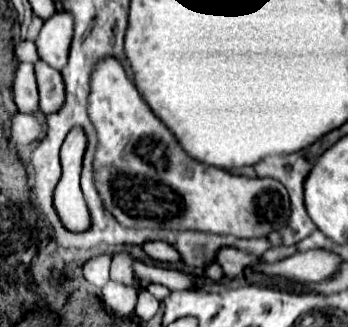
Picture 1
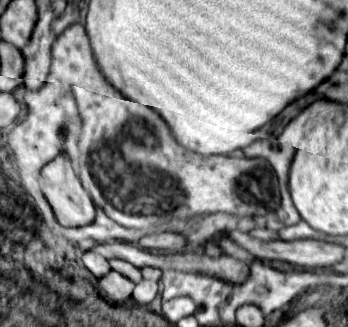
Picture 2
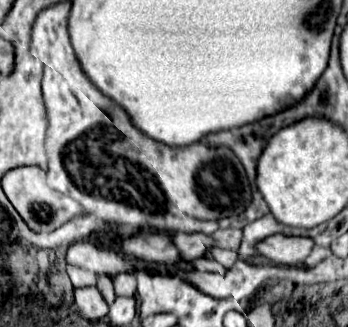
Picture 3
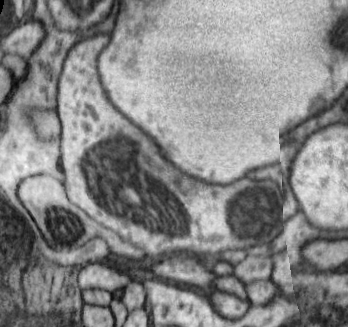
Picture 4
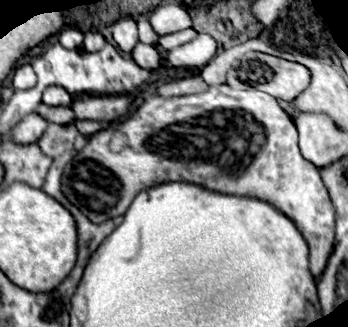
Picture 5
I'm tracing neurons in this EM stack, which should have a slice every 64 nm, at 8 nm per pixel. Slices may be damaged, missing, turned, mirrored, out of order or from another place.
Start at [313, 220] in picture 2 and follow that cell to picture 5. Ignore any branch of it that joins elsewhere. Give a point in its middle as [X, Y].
[32, 239]

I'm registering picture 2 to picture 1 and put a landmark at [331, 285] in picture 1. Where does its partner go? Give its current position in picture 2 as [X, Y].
[326, 266]

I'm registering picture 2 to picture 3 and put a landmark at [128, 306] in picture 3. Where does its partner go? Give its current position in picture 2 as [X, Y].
[152, 292]

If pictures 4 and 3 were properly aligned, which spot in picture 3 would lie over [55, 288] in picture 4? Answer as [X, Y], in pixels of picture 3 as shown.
[41, 270]

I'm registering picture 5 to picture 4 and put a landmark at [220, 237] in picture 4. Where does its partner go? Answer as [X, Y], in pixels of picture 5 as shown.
[106, 154]

